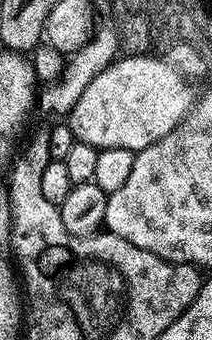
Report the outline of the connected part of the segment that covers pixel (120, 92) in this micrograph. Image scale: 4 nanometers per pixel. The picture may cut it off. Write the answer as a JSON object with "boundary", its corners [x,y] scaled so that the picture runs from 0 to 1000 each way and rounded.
{"boundary":[[[580,162],[524,182],[401,268],[382,268],[382,291],[325,335],[325,365],[358,415],[396,415],[443,438],[514,432],[590,432],[594,438],[665,441],[741,421],[778,397],[830,379],[863,347],[901,329],[901,274],[849,235],[844,203],[811,182],[764,182],[736,162],[604,165]]]}

